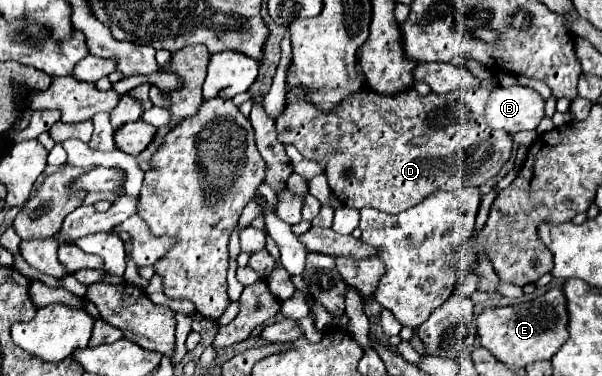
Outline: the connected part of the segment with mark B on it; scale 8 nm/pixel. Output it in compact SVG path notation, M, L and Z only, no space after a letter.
M514 84L514 86L496 86L486 102L484 120L494 130L504 130L516 134L520 130L536 130L544 118L544 100L532 88Z

